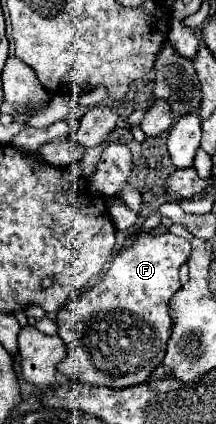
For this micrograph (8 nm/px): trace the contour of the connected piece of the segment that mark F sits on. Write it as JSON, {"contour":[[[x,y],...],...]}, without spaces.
{"contour":[[[144,232],[136,236],[132,248],[122,248],[114,258],[106,276],[90,288],[76,302],[68,302],[56,318],[58,336],[68,346],[68,356],[60,364],[60,372],[80,384],[106,386],[106,388],[130,388],[148,380],[148,376],[162,364],[166,354],[166,342],[170,336],[170,314],[168,300],[182,286],[178,278],[178,268],[190,256],[190,242],[174,234],[150,236]]]}

